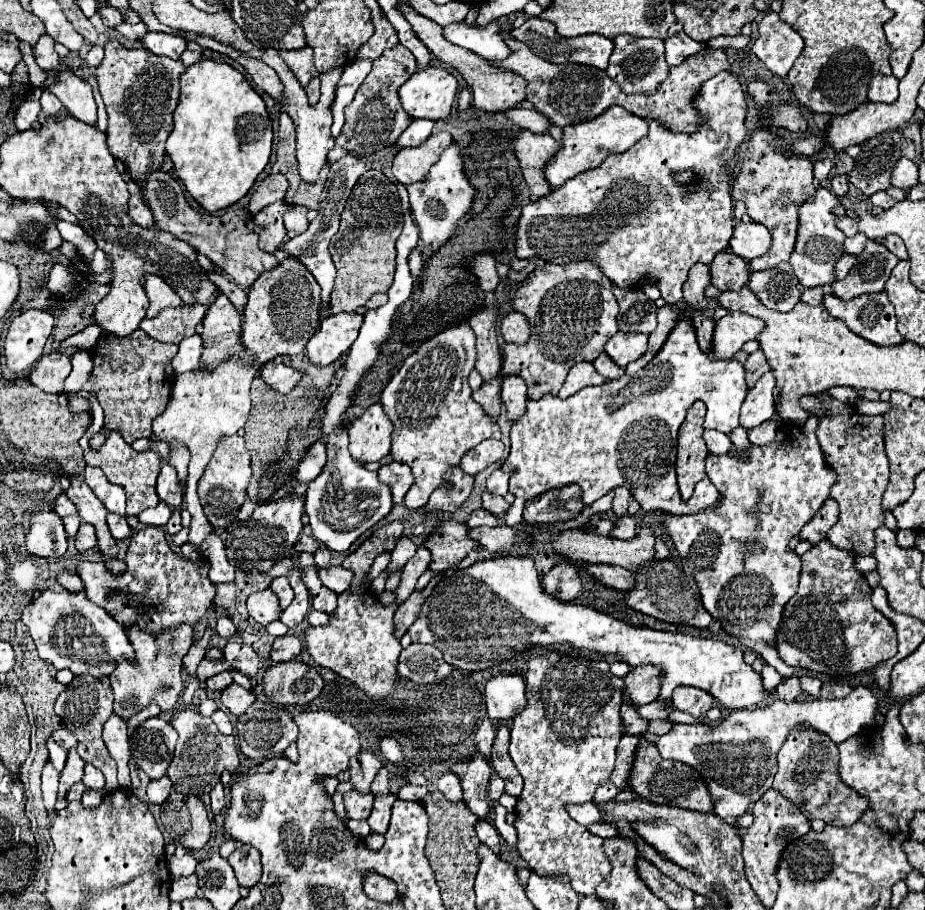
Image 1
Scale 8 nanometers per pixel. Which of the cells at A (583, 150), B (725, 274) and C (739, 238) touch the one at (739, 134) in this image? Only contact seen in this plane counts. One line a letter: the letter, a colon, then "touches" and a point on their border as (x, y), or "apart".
A: touches (605, 158)
B: touches (716, 254)
C: touches (731, 236)

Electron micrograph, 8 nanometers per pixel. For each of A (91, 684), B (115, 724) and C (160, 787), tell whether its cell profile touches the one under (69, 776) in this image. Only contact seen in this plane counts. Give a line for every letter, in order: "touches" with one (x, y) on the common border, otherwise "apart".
A: touches (79, 755)
B: apart
C: apart

